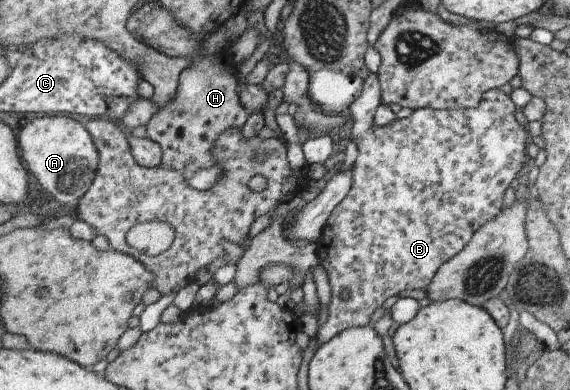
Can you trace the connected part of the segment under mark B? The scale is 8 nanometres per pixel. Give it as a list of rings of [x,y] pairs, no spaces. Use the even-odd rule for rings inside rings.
[[[371,73],[366,80],[366,87],[363,94],[350,107],[353,117],[353,126],[350,140],[353,140],[358,148],[358,156],[352,166],[353,188],[347,194],[347,198],[333,210],[329,217],[328,224],[323,231],[321,240],[317,243],[319,250],[317,254],[322,260],[321,265],[328,275],[331,284],[331,296],[328,310],[328,319],[318,330],[319,344],[329,342],[334,336],[348,328],[359,328],[371,324],[373,314],[385,306],[385,302],[401,292],[409,290],[425,289],[429,287],[437,271],[448,260],[463,252],[463,248],[473,240],[475,232],[485,226],[487,222],[493,222],[503,208],[505,192],[511,186],[515,186],[516,176],[521,173],[521,168],[528,160],[526,152],[531,134],[527,128],[521,126],[521,122],[515,118],[514,111],[517,109],[513,100],[509,97],[508,89],[493,89],[486,93],[477,108],[461,108],[461,110],[441,110],[434,108],[418,108],[411,115],[404,119],[396,119],[389,126],[375,126],[375,112],[382,103],[382,86],[378,73]],[[343,292],[349,292],[349,298],[343,298]]]

